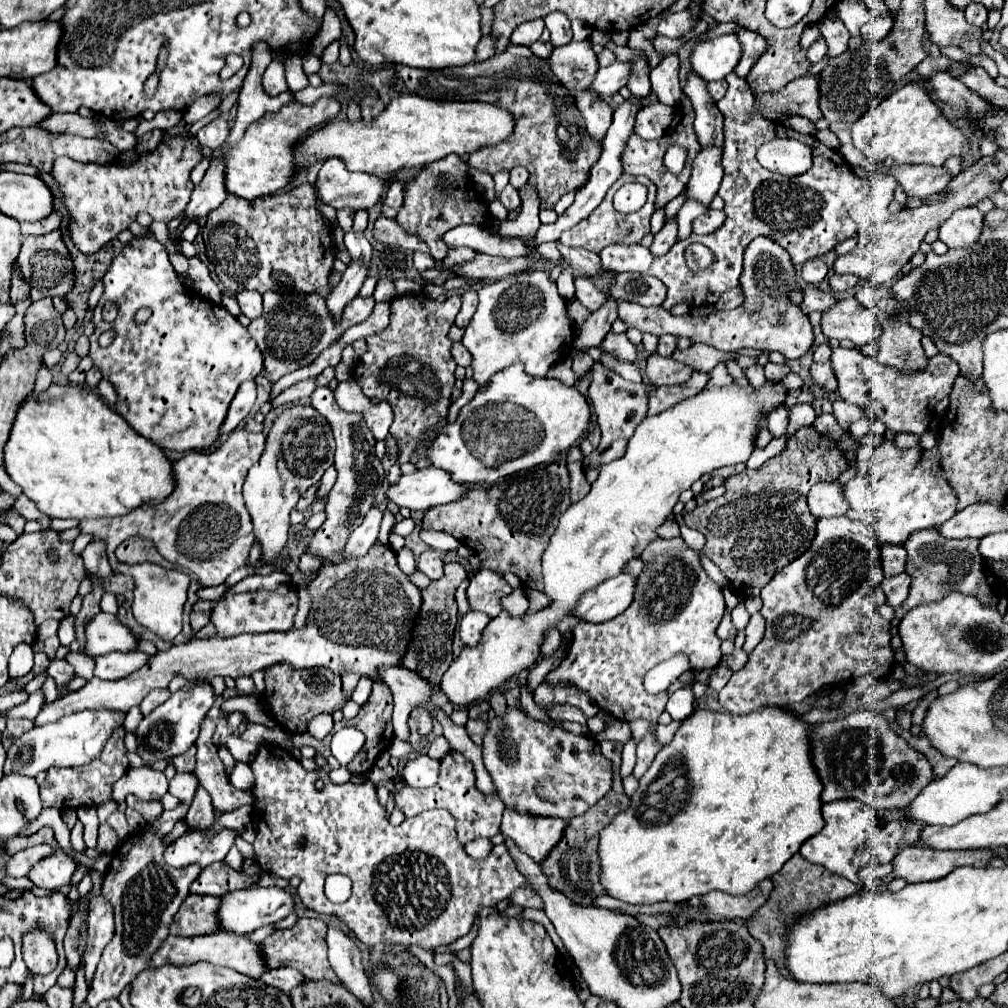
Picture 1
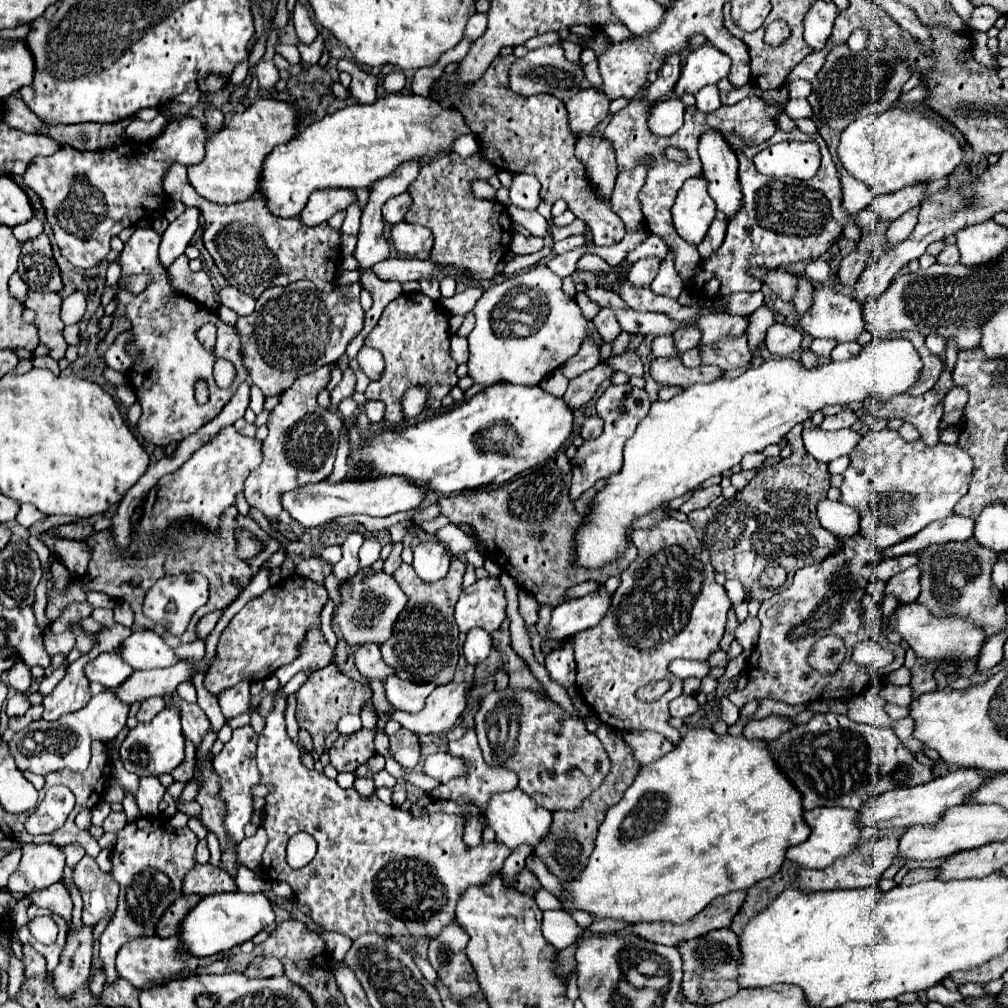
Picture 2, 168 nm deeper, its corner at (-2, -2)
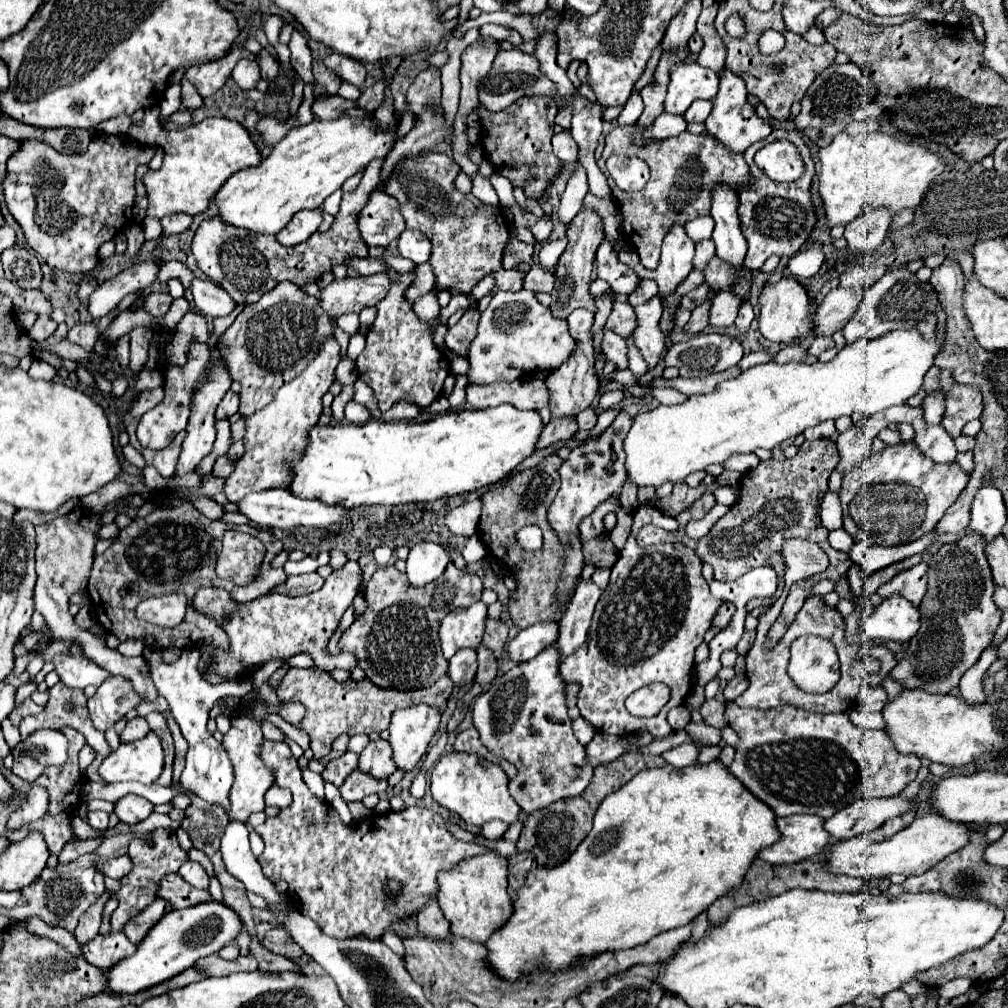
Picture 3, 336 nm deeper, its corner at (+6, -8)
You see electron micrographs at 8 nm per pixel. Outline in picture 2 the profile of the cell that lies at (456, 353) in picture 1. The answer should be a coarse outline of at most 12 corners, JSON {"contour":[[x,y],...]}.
{"contour":[[452,336],[452,358],[456,364],[468,360],[468,340]]}

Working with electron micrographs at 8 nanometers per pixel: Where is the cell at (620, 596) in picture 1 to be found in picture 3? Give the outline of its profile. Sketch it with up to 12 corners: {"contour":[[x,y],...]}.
{"contour":[[538,622],[510,640],[514,662],[528,662],[552,646],[558,622]]}

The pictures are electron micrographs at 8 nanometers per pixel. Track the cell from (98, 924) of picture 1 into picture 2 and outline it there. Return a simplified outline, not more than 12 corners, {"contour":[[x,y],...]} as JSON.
{"contour":[[90,856],[72,872],[84,908],[82,922],[114,914],[116,880]]}

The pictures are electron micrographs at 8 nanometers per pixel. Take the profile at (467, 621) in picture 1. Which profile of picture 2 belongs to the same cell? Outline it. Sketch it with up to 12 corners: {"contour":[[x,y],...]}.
{"contour":[[472,628],[464,642],[468,664],[480,664],[490,654],[490,634]]}

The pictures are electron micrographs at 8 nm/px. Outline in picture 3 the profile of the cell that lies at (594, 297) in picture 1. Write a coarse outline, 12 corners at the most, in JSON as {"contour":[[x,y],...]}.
{"contour":[[604,330],[602,352],[618,370],[628,368],[624,338]]}

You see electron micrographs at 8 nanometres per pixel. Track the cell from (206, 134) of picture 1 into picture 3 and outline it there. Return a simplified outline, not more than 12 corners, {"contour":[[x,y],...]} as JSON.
{"contour":[[182,80],[182,106],[202,108],[204,100],[188,80]]}

